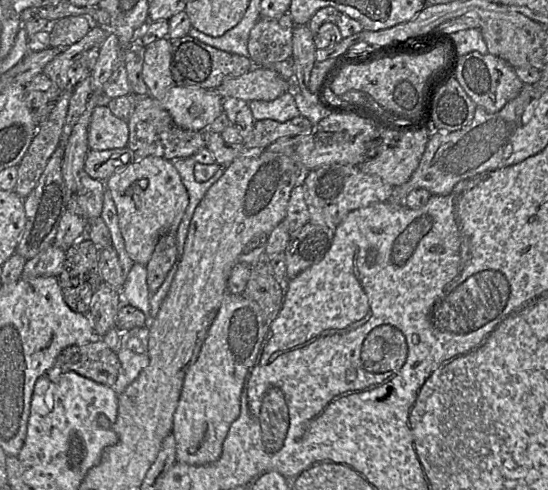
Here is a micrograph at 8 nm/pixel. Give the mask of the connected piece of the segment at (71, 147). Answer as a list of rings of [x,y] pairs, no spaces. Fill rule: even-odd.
[[[95,91],[87,101],[86,109],[80,116],[64,145],[61,172],[67,190],[67,210],[72,211],[87,221],[99,218],[102,213],[106,182],[91,178],[84,170],[84,161],[89,150],[88,127],[92,112],[97,106],[108,105],[111,99],[103,91]]]

